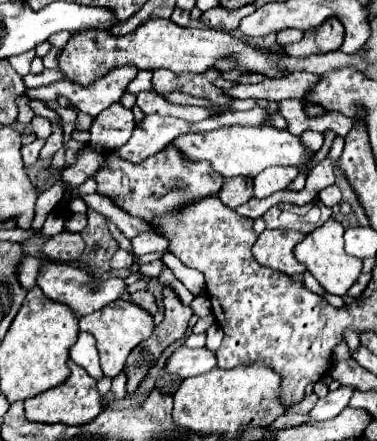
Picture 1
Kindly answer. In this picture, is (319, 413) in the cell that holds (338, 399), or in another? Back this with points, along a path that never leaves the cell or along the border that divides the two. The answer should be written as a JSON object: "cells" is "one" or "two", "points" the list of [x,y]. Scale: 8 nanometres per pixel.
{"cells":"one","points":[[331,408]]}

